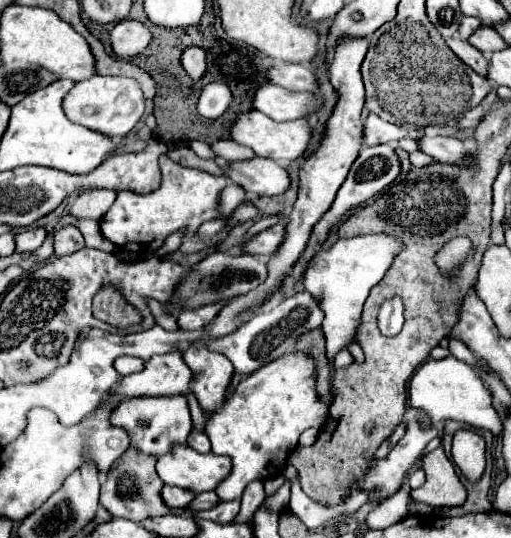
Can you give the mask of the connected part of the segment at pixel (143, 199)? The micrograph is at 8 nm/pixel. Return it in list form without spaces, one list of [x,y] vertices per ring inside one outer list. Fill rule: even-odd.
[[[161,156],[159,166],[161,166],[161,186],[155,192],[144,195],[131,191],[117,193],[116,200],[107,214],[101,218],[103,236],[123,250],[145,254],[157,250],[169,234],[177,232],[179,228],[187,228],[187,236],[181,244],[181,252],[189,254],[207,248],[209,244],[197,240],[195,232],[205,220],[213,220],[221,216],[217,212],[217,202],[221,190],[227,184],[227,178],[179,166],[167,156]]]

